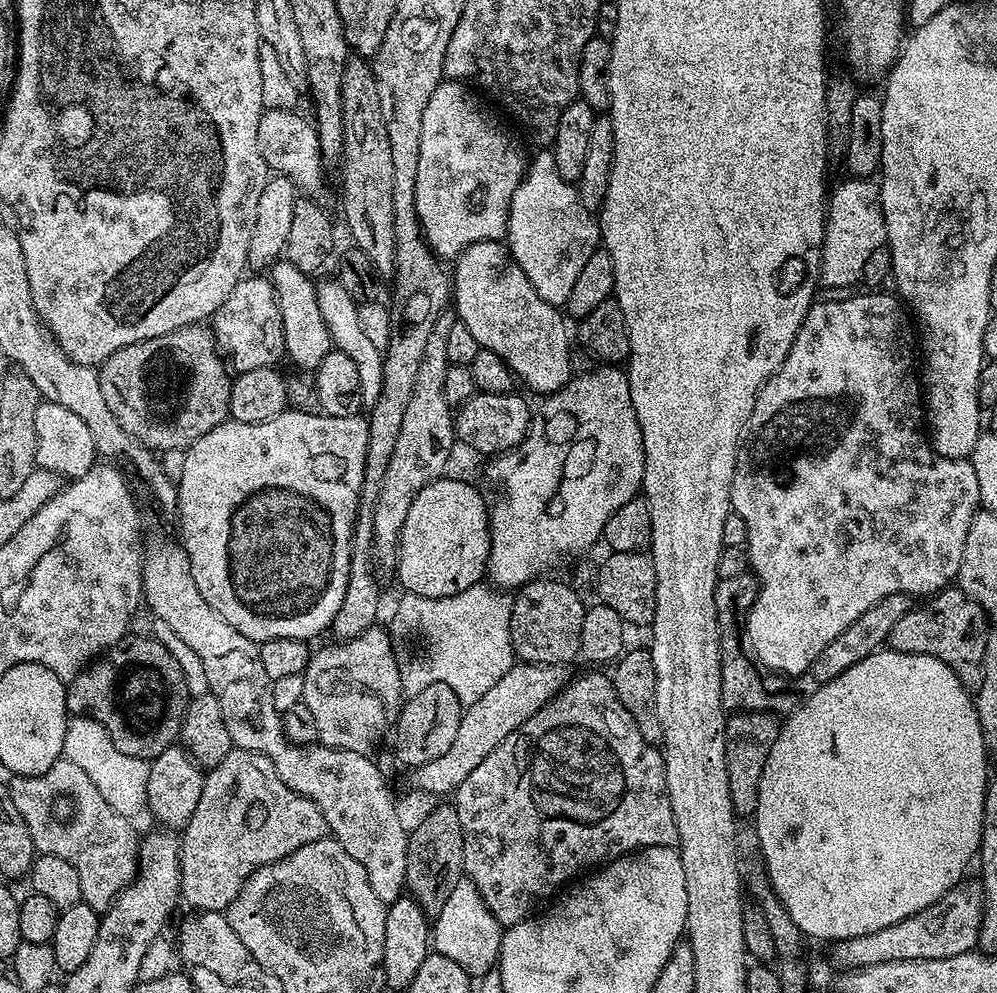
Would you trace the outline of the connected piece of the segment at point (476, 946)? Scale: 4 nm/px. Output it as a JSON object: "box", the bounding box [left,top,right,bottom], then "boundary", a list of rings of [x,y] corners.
{"box":[430,878,503,972],"boundary":[[[461,878],[458,886],[454,886],[446,906],[442,906],[442,914],[435,917],[430,928],[430,944],[434,951],[458,962],[467,972],[472,968],[493,971],[500,958],[500,943],[503,937],[498,918],[490,914],[486,902],[482,902],[482,894],[478,894],[472,881],[467,878]]]}

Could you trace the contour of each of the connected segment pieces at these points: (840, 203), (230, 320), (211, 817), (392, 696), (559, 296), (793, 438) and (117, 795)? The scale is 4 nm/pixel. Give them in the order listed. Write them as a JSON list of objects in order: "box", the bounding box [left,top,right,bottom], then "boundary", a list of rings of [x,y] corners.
[{"box":[820,178,888,290],"boundary":[[[848,178],[845,184],[835,185],[836,212],[829,211],[824,222],[824,245],[820,251],[820,283],[828,288],[852,290],[864,279],[866,258],[874,250],[885,247],[888,235],[880,201],[880,186],[872,178]]]},{"box":[210,274,285,374],"boundary":[[[248,274],[241,278],[234,286],[234,290],[230,290],[230,295],[226,298],[226,302],[222,302],[222,306],[218,306],[216,313],[210,317],[210,327],[213,336],[216,338],[216,347],[226,357],[233,373],[239,374],[246,370],[271,368],[279,365],[280,356],[282,360],[285,355],[282,314],[278,310],[276,291],[267,275]]]},{"box":[178,748,328,912],"boundary":[[[233,748],[226,754],[226,758],[222,758],[222,762],[218,762],[218,766],[207,769],[202,786],[202,798],[198,798],[198,806],[194,809],[194,815],[178,836],[180,841],[180,895],[183,903],[185,905],[188,903],[189,909],[197,912],[224,912],[234,902],[234,898],[238,898],[242,886],[248,881],[250,874],[254,874],[254,870],[258,870],[270,862],[278,862],[282,858],[286,858],[286,854],[294,854],[294,850],[306,846],[310,842],[325,839],[327,832],[328,827],[322,818],[322,810],[318,810],[318,806],[314,806],[314,802],[310,802],[310,798],[290,790],[290,786],[286,786],[286,782],[282,782],[282,778],[278,778],[278,770],[274,770],[274,762],[270,762],[270,758],[266,758],[262,754],[254,754],[250,750]]]},{"box":[302,624,404,755],"boundary":[[[375,624],[352,640],[317,649],[308,660],[303,674],[302,702],[314,717],[317,741],[328,748],[351,750],[369,755],[376,740],[395,725],[403,707],[404,691],[401,686],[400,662],[396,660],[392,640],[381,625]]]},{"box":[506,150,601,305],"boundary":[[[540,150],[536,157],[531,157],[527,165],[524,181],[514,192],[514,198],[508,211],[508,234],[506,247],[512,257],[522,266],[522,274],[530,278],[530,286],[538,290],[538,294],[547,304],[567,305],[570,290],[574,290],[574,282],[578,282],[578,274],[582,274],[582,266],[590,262],[590,254],[601,247],[600,221],[593,209],[587,208],[580,201],[580,194],[575,183],[569,182],[558,174],[558,166],[554,166],[551,151]]]},{"box":[730,290,981,676],"boundary":[[[868,290],[865,293],[865,296],[845,295],[848,296],[845,300],[821,299],[813,303],[790,346],[790,354],[786,354],[784,364],[762,386],[736,455],[734,482],[730,486],[732,511],[742,518],[742,522],[746,522],[747,563],[758,585],[756,601],[748,611],[742,632],[755,663],[761,669],[769,668],[784,676],[800,676],[803,672],[805,675],[818,654],[822,654],[822,650],[826,650],[826,646],[830,646],[830,642],[834,642],[846,626],[858,622],[870,606],[878,606],[882,598],[890,594],[928,598],[949,587],[960,575],[966,534],[970,534],[970,522],[981,507],[978,474],[974,474],[971,459],[951,460],[939,456],[922,427],[922,384],[917,376],[918,336],[905,305],[895,295],[887,296],[884,290]]]},{"box":[63,716,150,818],"boundary":[[[72,716],[69,719],[63,759],[74,762],[74,766],[79,766],[89,776],[98,794],[106,798],[110,810],[129,818],[136,818],[140,811],[145,811],[148,802],[146,778],[150,778],[149,761],[122,754],[122,750],[114,746],[110,734],[106,734],[104,727],[89,716]]]}]

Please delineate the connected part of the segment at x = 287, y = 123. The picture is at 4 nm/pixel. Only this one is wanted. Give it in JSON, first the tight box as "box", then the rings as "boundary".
{"box":[258,108,326,194],"boundary":[[[270,108],[265,110],[258,122],[258,150],[273,173],[290,176],[297,189],[304,194],[316,194],[324,184],[326,161],[320,155],[320,143],[316,125],[311,119],[299,116],[291,108]]]}

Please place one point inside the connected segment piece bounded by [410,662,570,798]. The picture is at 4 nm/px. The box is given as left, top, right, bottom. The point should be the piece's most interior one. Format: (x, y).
(525, 688)

